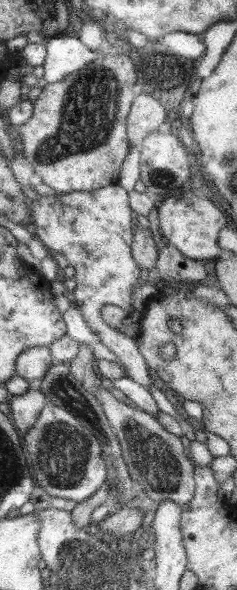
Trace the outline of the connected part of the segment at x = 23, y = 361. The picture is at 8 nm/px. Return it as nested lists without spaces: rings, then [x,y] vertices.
[[[32,347],[18,359],[18,376],[25,377],[31,383],[37,385],[48,371],[56,364],[51,347]]]

